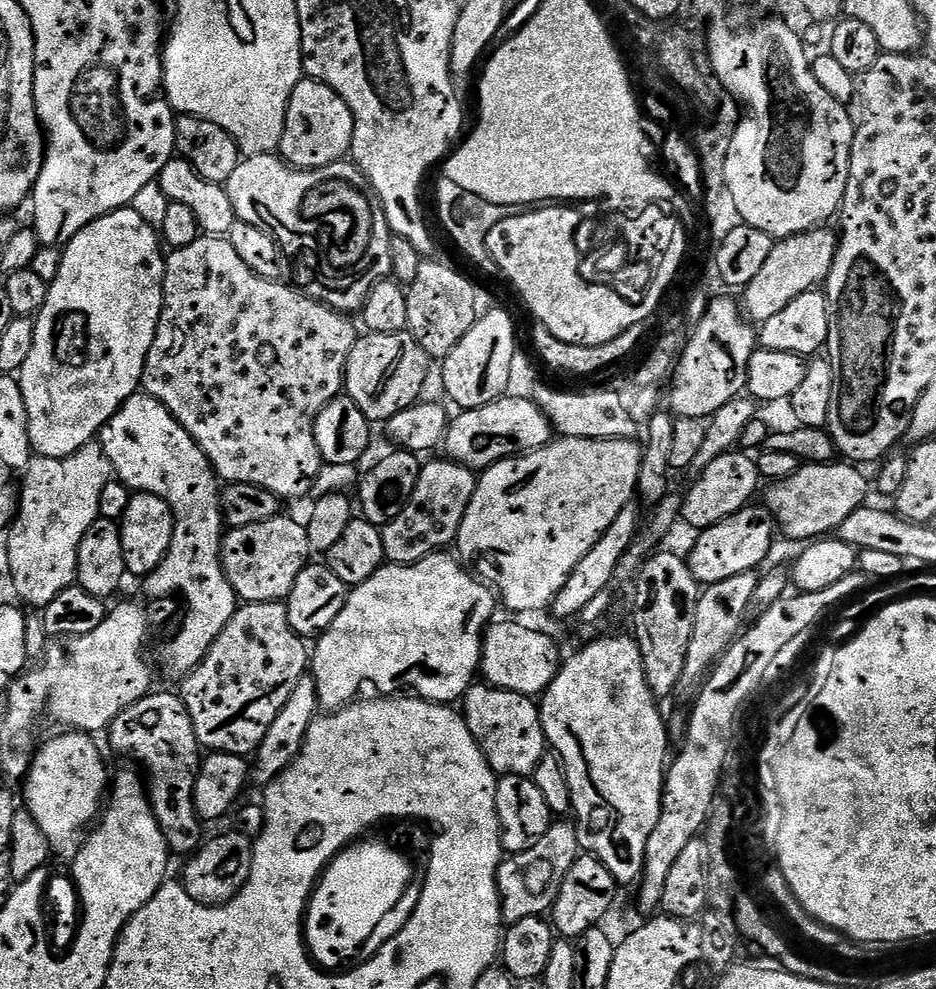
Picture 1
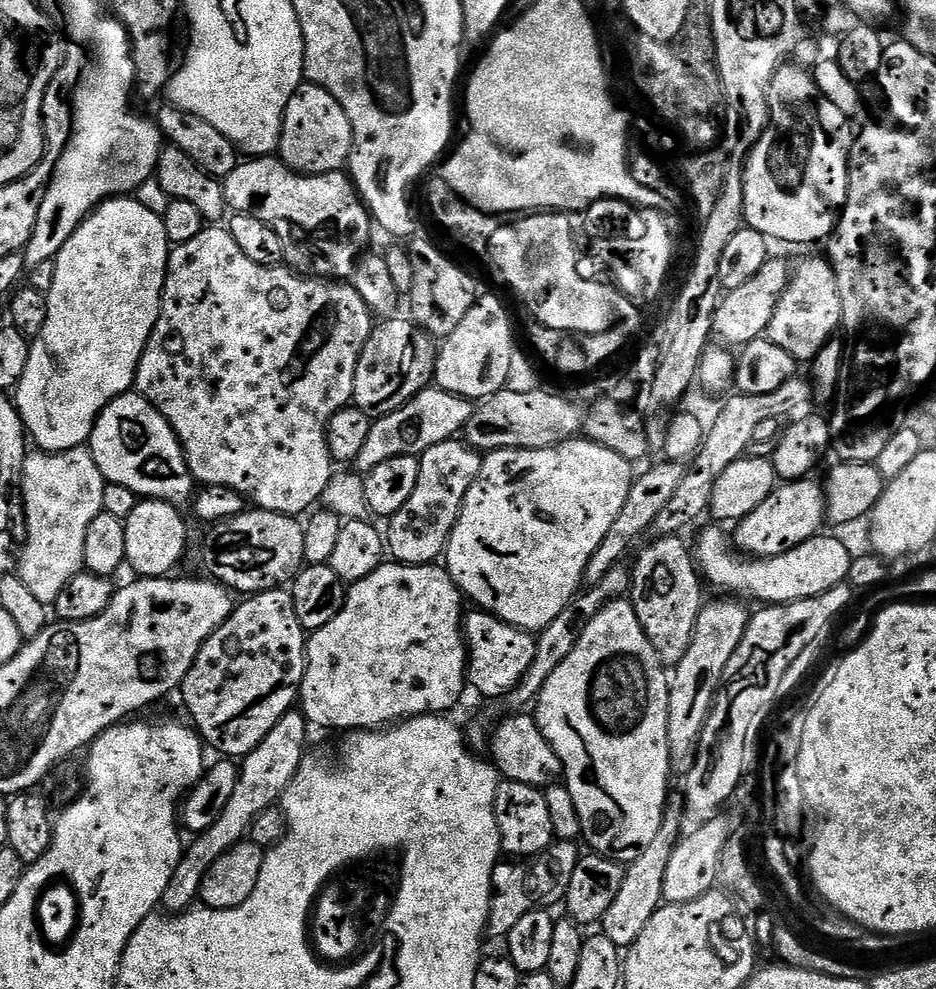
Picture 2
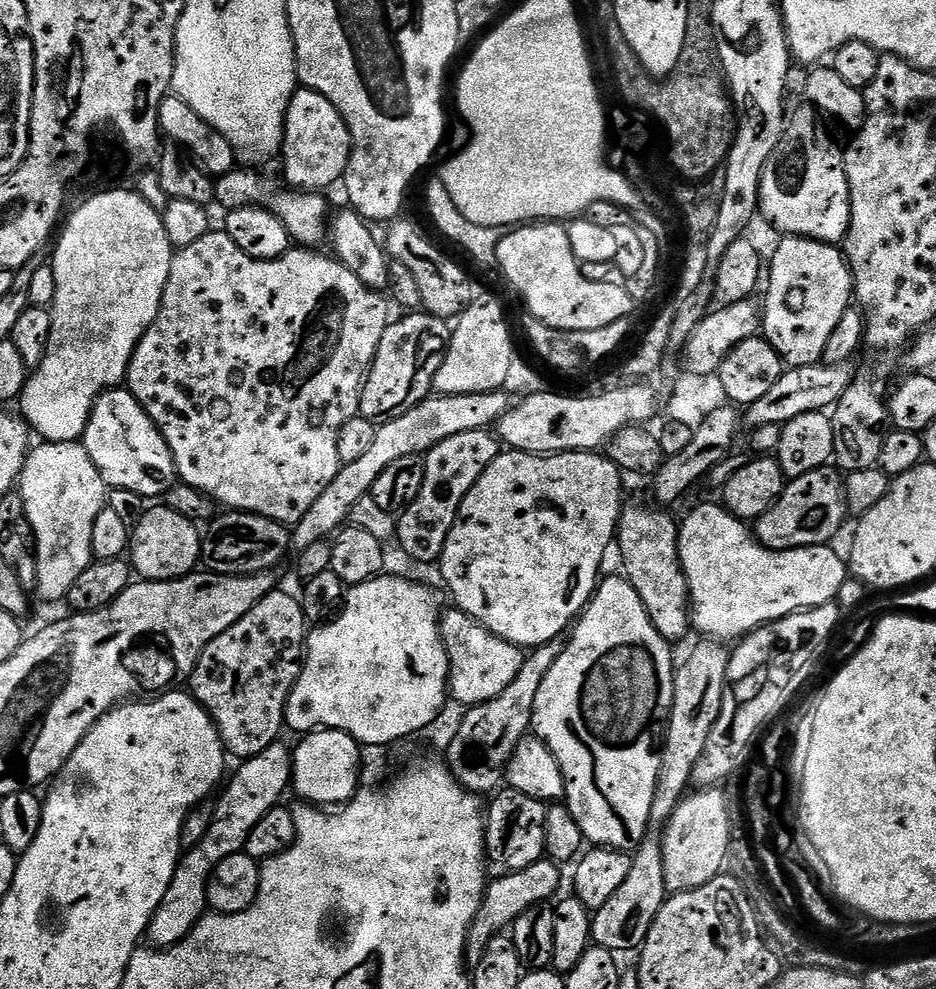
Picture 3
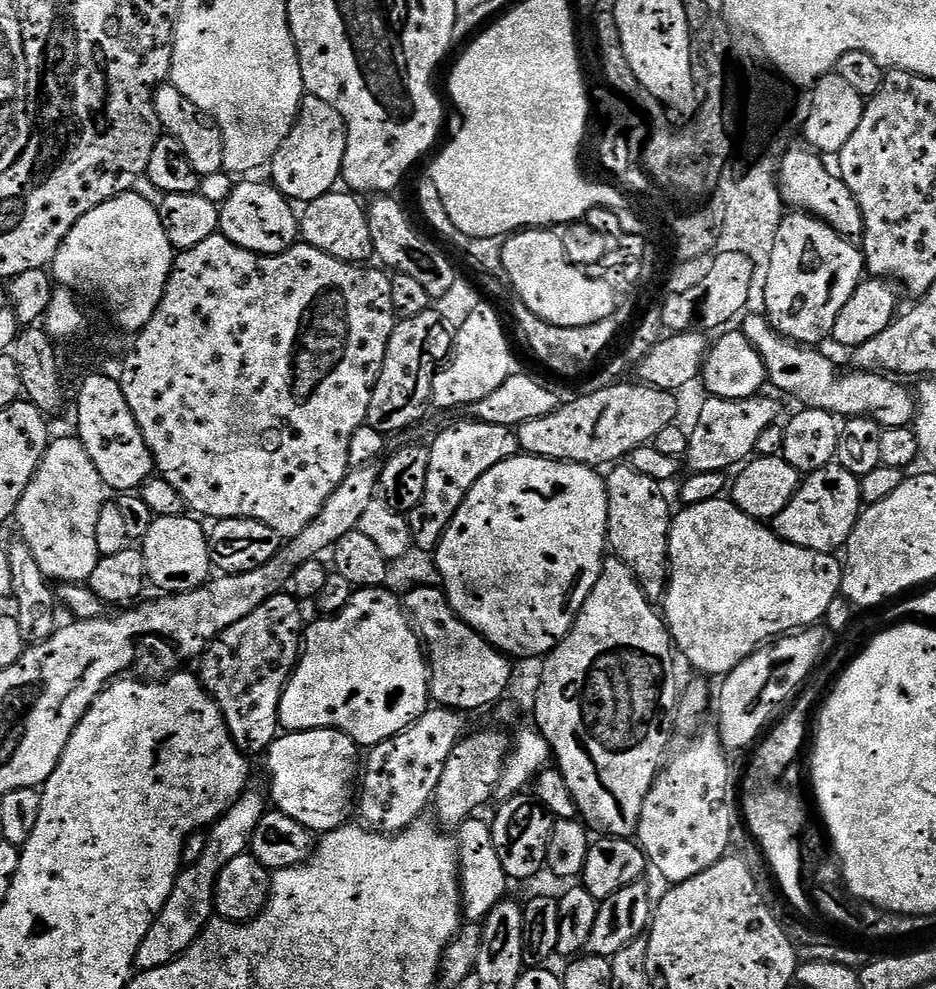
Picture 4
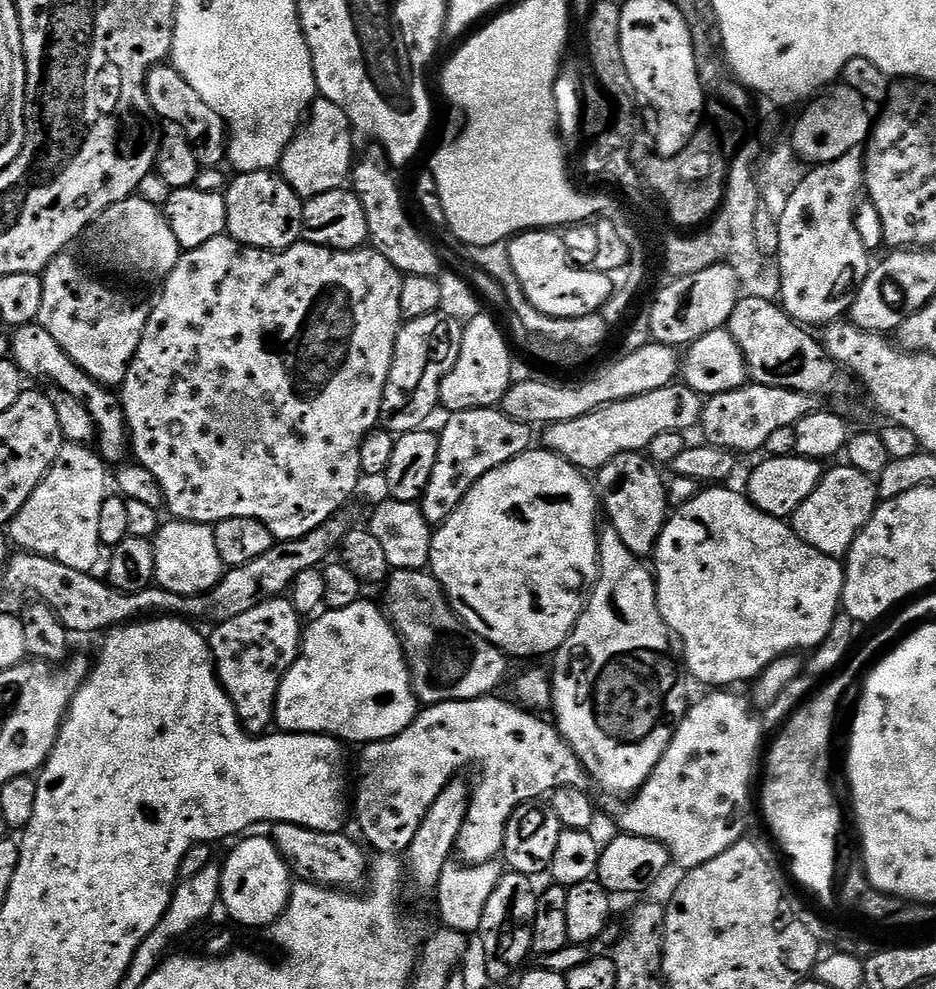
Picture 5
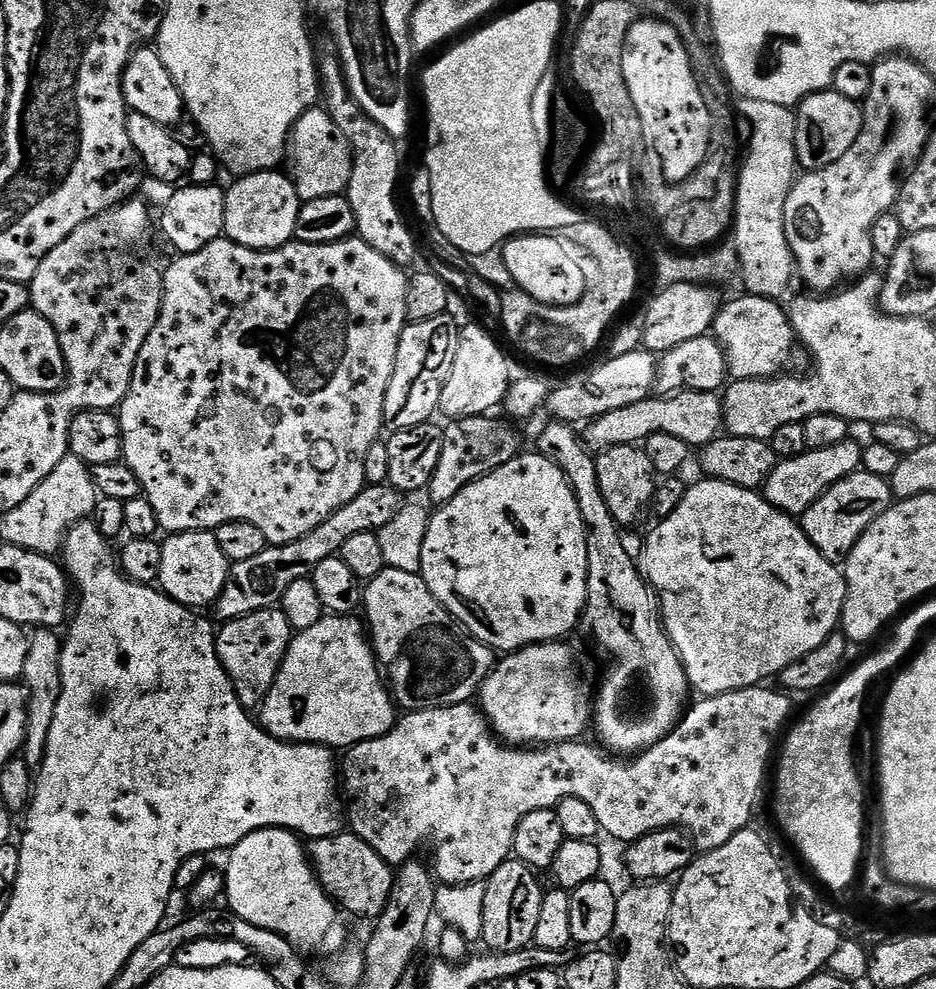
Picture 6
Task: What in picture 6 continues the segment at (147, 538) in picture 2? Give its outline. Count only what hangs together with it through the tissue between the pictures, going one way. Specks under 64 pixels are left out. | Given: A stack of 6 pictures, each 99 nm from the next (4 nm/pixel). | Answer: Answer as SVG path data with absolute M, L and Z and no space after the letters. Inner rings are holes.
M215 531L174 532L167 539L160 544L162 570L158 581L164 595L193 610L215 605L226 586L230 567L226 554L222 554L222 546L218 546Z

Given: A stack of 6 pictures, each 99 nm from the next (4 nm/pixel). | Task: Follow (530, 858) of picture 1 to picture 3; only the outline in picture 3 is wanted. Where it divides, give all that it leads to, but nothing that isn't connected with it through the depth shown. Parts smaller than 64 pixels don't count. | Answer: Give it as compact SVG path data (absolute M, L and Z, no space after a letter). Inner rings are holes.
M542 859L526 866L517 872L505 871L496 881L489 883L484 890L484 900L478 906L478 914L474 914L474 922L466 938L464 963L475 970L478 962L482 962L482 954L486 954L486 946L505 930L511 929L518 917L535 906L551 901L552 895L560 888L561 865L555 860Z

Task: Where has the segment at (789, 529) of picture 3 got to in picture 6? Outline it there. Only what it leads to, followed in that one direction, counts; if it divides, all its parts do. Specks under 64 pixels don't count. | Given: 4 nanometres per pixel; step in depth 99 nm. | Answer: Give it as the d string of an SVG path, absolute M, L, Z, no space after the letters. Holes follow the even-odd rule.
M866 471L855 472L842 478L826 494L822 494L809 506L798 523L804 529L806 538L824 557L840 562L847 557L848 551L858 542L858 538L894 503L892 485L888 480L878 478L878 474Z

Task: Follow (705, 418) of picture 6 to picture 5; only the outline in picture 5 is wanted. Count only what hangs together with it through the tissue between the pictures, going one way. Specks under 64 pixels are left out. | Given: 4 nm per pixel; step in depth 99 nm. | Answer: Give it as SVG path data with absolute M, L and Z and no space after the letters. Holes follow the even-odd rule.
M673 382L662 390L642 394L638 398L626 398L622 402L610 402L582 418L570 418L570 422L549 424L543 429L543 447L557 452L563 460L569 460L575 468L585 473L595 473L610 458L627 452L644 452L648 443L658 434L667 432L687 433L700 422L702 397L687 388L683 382Z

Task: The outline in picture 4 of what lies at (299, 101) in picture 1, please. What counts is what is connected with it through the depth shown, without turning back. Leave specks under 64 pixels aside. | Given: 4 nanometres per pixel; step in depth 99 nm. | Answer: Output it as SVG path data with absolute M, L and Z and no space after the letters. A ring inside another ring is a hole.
M305 95L290 134L286 134L286 142L282 142L278 154L274 154L272 159L271 183L297 205L314 202L337 187L344 170L347 145L348 131L338 110L334 110L334 106L326 106L326 102L318 98Z

